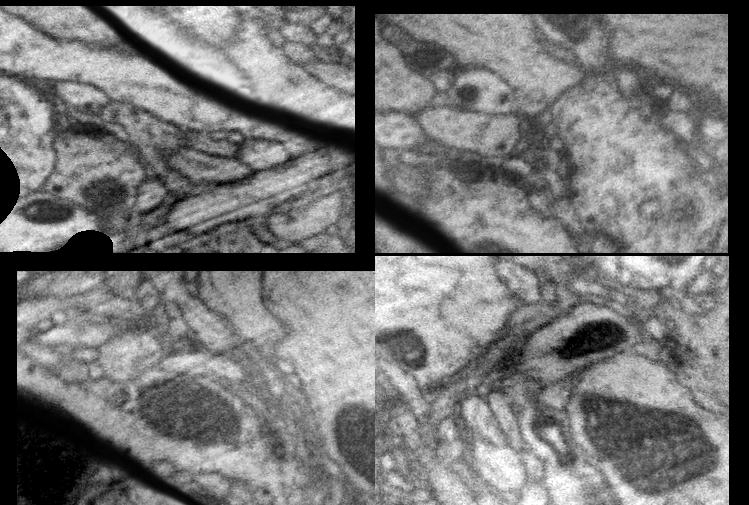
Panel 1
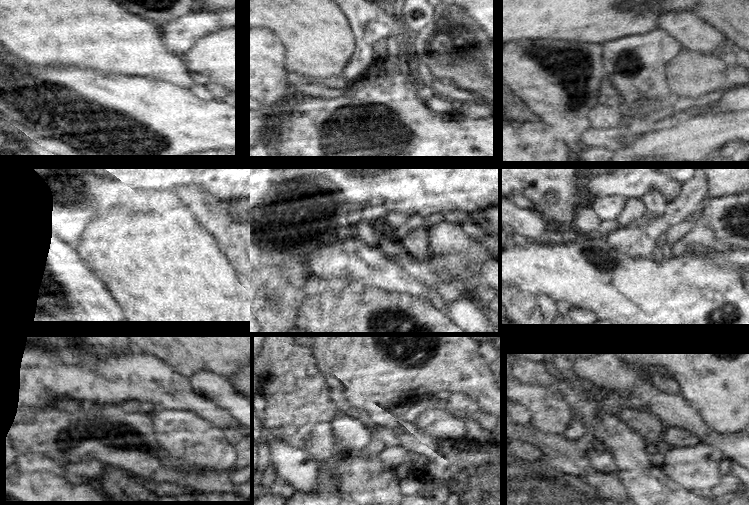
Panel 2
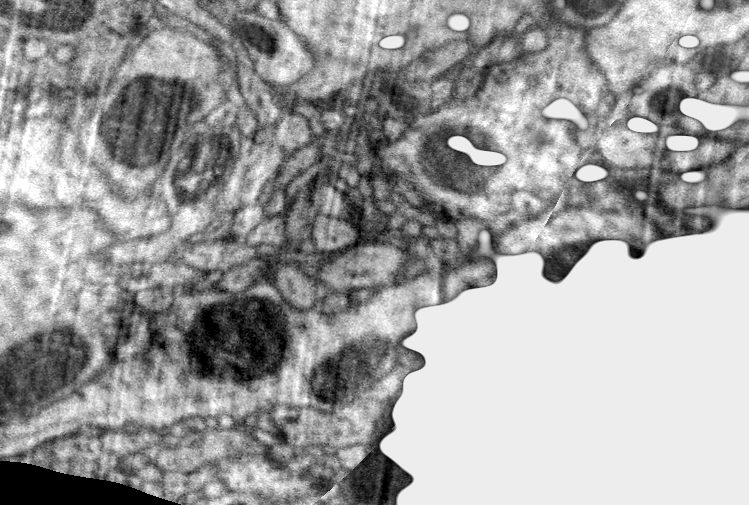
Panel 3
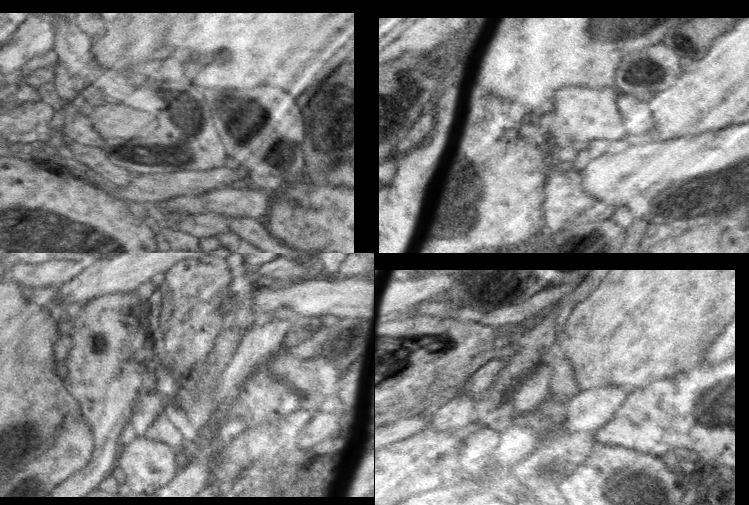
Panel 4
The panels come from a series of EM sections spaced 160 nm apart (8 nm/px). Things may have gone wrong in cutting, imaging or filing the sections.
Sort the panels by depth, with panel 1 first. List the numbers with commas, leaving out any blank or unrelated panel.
1, 3, 4, 2

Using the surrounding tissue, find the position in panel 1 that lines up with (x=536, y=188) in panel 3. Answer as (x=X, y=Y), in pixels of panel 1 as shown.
(x=600, y=233)

